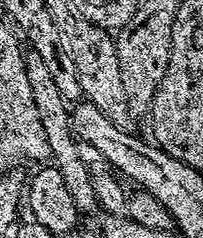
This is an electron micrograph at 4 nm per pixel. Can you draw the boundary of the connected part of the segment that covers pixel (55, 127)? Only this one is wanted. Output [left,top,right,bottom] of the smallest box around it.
[24,49,98,213]

